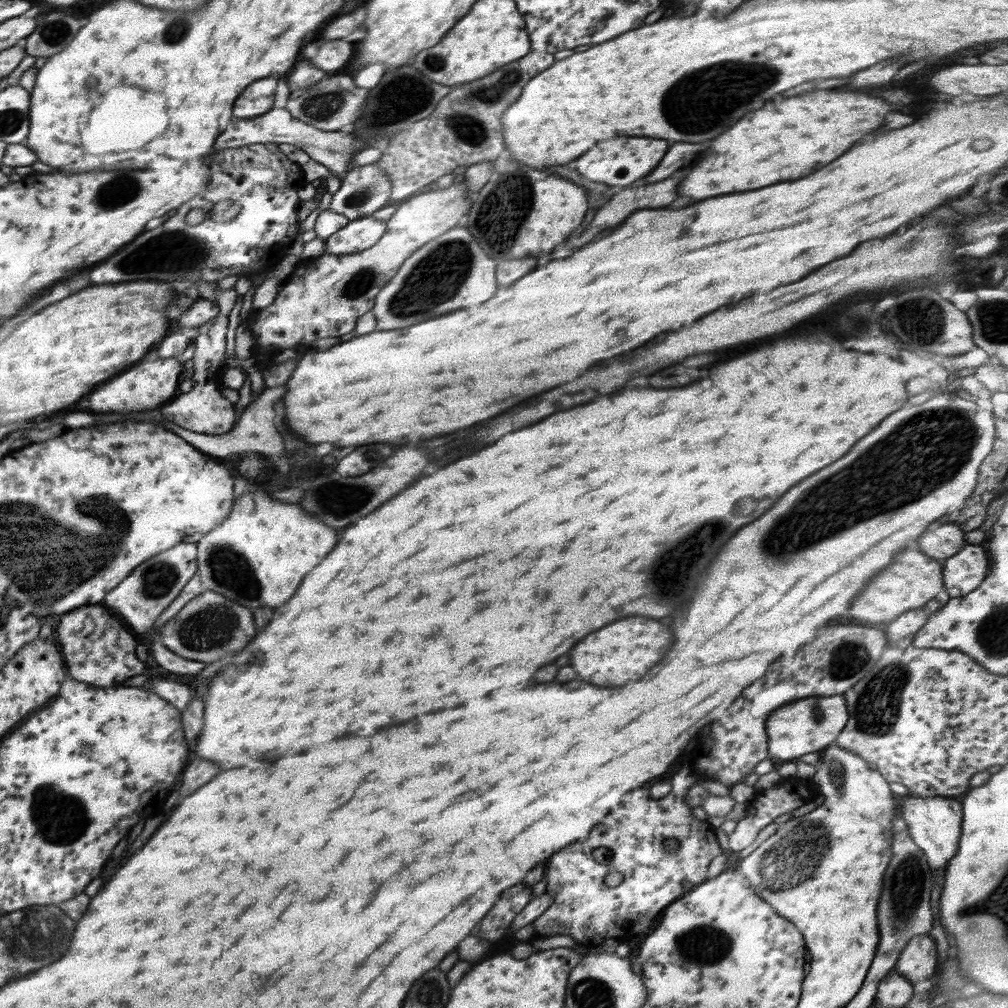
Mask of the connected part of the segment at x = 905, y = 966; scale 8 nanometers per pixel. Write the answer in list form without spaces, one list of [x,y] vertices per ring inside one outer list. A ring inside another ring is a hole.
[[[929,933],[913,936],[902,950],[898,962],[895,964],[894,972],[906,977],[913,985],[926,979],[931,979],[936,964],[938,964],[936,942]]]

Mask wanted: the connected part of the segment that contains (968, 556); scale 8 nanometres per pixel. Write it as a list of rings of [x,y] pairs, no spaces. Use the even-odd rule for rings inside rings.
[[[966,544],[943,563],[943,581],[946,592],[961,597],[977,589],[990,568],[986,549],[977,544]]]

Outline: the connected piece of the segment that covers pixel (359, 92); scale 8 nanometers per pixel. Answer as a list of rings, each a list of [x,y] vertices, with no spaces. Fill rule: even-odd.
[[[338,74],[338,76],[326,78],[326,80],[319,80],[306,90],[299,88],[296,92],[292,92],[288,96],[285,109],[289,110],[294,118],[314,126],[314,128],[325,131],[340,131],[342,126],[354,124],[356,120],[360,120],[360,116],[362,116],[360,108],[364,106],[366,98],[368,98],[366,88],[356,88],[350,76]]]

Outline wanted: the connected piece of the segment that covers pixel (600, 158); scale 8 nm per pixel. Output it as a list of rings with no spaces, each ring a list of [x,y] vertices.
[[[612,138],[612,140],[598,142],[586,154],[582,154],[576,160],[576,170],[594,182],[604,182],[610,186],[628,186],[628,184],[644,178],[646,174],[650,174],[658,166],[658,162],[664,158],[666,150],[668,150],[666,140],[626,138],[626,142],[624,142],[624,138]]]

